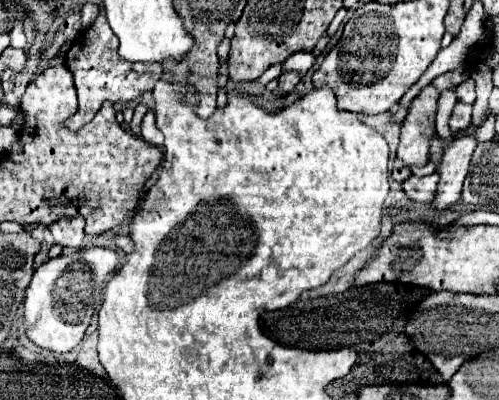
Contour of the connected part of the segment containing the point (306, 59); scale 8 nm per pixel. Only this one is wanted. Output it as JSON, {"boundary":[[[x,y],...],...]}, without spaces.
{"boundary":[[[312,50],[298,52],[298,54],[292,54],[292,58],[284,62],[284,72],[286,70],[296,70],[304,76],[312,68],[312,64],[314,64],[314,52]]]}

